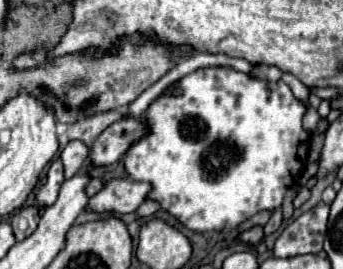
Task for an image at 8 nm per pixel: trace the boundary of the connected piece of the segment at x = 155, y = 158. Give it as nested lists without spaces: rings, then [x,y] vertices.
[[[205,68],[191,72],[179,80],[179,86],[185,94],[159,96],[143,114],[149,122],[149,134],[135,142],[123,158],[129,178],[151,182],[153,190],[149,200],[157,198],[163,210],[195,232],[237,228],[259,210],[281,208],[285,192],[293,186],[295,176],[303,168],[303,158],[307,156],[309,132],[301,126],[305,114],[303,102],[295,100],[285,82],[279,82],[279,86],[269,92],[265,82],[231,68]]]

